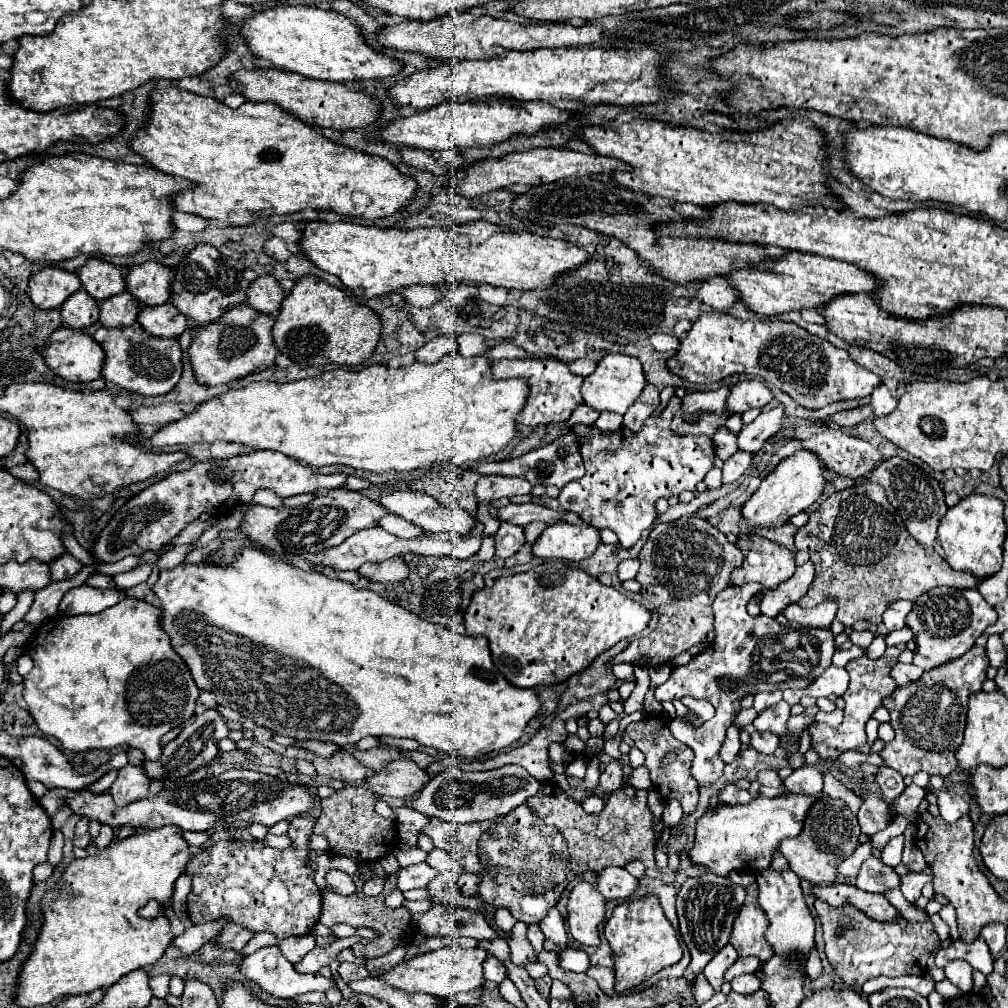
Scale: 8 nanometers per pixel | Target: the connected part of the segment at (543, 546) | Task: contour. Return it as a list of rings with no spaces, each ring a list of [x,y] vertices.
[[[556,523],[546,527],[532,551],[546,559],[588,559],[600,545],[600,529],[586,523]]]

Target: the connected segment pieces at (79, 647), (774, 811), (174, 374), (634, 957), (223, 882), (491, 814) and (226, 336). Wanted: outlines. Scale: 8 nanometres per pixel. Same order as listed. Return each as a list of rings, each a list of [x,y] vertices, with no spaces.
[[[126,597],[124,601],[116,603],[114,607],[108,607],[104,609],[102,613],[96,613],[96,615],[76,615],[76,617],[64,617],[64,615],[58,615],[58,617],[52,617],[48,623],[40,625],[36,635],[32,637],[32,641],[26,643],[26,653],[32,657],[34,661],[34,669],[24,677],[24,701],[28,703],[28,711],[30,715],[34,717],[34,721],[38,723],[40,731],[44,735],[52,735],[56,737],[66,749],[70,751],[86,751],[86,749],[114,749],[114,747],[120,747],[120,745],[128,745],[128,747],[134,747],[134,749],[140,749],[148,761],[156,761],[160,755],[162,755],[162,747],[160,747],[160,737],[164,733],[168,733],[172,727],[176,725],[184,725],[186,721],[190,721],[194,717],[194,703],[196,703],[196,697],[200,693],[200,689],[196,687],[192,675],[190,675],[190,669],[188,665],[182,661],[182,657],[172,649],[172,643],[170,643],[170,637],[168,633],[162,629],[160,625],[160,609],[142,601],[142,599],[132,599],[132,597]]]
[[[780,795],[774,799],[758,797],[748,805],[726,805],[718,803],[710,807],[696,823],[696,839],[690,849],[690,859],[710,867],[713,873],[727,876],[730,871],[758,873],[770,867],[772,855],[780,841],[796,837],[802,831],[806,811],[818,797],[808,795]]]
[[[138,323],[132,327],[100,327],[94,339],[102,345],[106,359],[102,367],[102,377],[116,383],[124,391],[134,391],[140,395],[164,395],[180,379],[182,373],[182,351],[176,339],[162,339],[146,333]]]
[[[644,897],[640,901],[622,903],[614,909],[610,921],[604,927],[604,935],[612,947],[614,971],[616,971],[616,993],[624,993],[646,979],[650,979],[660,969],[674,965],[682,959],[682,947],[676,939],[676,931],[666,919],[656,897]]]
[[[308,815],[295,817],[289,823],[288,837],[294,841],[288,849],[272,849],[260,841],[218,841],[200,853],[194,853],[188,861],[186,871],[192,875],[192,891],[188,895],[188,917],[194,923],[208,923],[218,917],[228,917],[230,923],[248,927],[252,931],[270,931],[278,939],[292,935],[312,933],[320,917],[320,889],[314,885],[312,869],[308,865],[310,855],[310,837],[312,837],[314,819]]]
[[[504,765],[500,769],[478,771],[478,773],[450,769],[440,775],[434,775],[424,785],[420,795],[410,803],[410,807],[428,817],[440,817],[452,823],[478,823],[478,821],[492,821],[512,811],[514,807],[522,805],[526,799],[534,797],[538,789],[540,789],[540,781],[534,779],[520,765]]]
[[[242,303],[226,311],[220,319],[216,319],[216,323],[208,323],[208,327],[198,327],[188,349],[196,381],[208,387],[226,385],[254,371],[264,371],[272,367],[278,353],[272,343],[272,325],[272,315],[264,315]]]

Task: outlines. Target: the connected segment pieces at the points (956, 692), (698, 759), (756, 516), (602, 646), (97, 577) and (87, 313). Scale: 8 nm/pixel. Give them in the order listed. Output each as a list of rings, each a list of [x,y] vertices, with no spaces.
[[[974,645],[960,659],[952,659],[952,663],[924,671],[916,683],[896,687],[896,691],[892,691],[892,695],[888,695],[882,703],[890,711],[890,723],[896,731],[896,739],[886,743],[880,751],[884,763],[896,769],[902,777],[912,777],[918,771],[948,777],[958,767],[954,753],[962,743],[966,727],[968,695],[982,691],[988,667],[990,661],[986,649]]]
[[[746,583],[744,587],[730,585],[720,591],[714,599],[716,639],[702,653],[692,657],[690,663],[672,667],[670,679],[654,691],[654,697],[660,703],[681,700],[690,695],[694,699],[706,699],[716,707],[714,719],[702,723],[700,727],[670,723],[674,737],[694,751],[692,777],[698,785],[710,785],[722,775],[724,761],[720,759],[720,747],[724,743],[726,729],[740,713],[740,701],[744,695],[756,693],[756,687],[762,687],[762,691],[806,687],[832,665],[836,649],[830,629],[802,627],[792,621],[782,625],[774,617],[766,617],[762,613],[752,617],[746,605],[756,591],[760,591],[758,583]]]
[[[808,449],[796,451],[794,455],[782,459],[778,467],[762,479],[758,491],[742,507],[744,519],[750,523],[750,527],[778,527],[786,523],[792,515],[806,511],[810,505],[814,505],[822,497],[828,485],[826,473],[828,469],[820,463],[816,453]]]
[[[540,563],[526,573],[516,573],[496,579],[492,587],[478,589],[472,595],[472,603],[464,613],[466,633],[476,637],[484,635],[490,641],[492,661],[496,669],[516,687],[540,687],[548,683],[562,683],[570,675],[586,669],[594,657],[614,647],[622,639],[630,639],[646,629],[650,611],[616,591],[602,585],[598,579],[584,571],[558,567],[554,563]]]
[[[94,573],[94,575],[90,575],[88,579],[86,579],[86,583],[88,585],[92,585],[92,587],[98,587],[98,589],[102,589],[102,587],[114,587],[114,577],[110,577],[110,575],[102,575],[102,573]]]
[[[84,289],[76,291],[76,295],[70,295],[70,299],[64,301],[60,307],[64,325],[72,329],[84,329],[92,325],[94,321],[98,321],[98,313],[100,313],[98,301],[92,299]]]

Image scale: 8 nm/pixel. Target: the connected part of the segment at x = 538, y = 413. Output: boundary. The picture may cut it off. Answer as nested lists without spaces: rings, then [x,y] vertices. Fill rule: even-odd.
[[[502,359],[492,363],[492,375],[496,379],[508,379],[508,377],[524,377],[530,385],[530,395],[526,401],[524,411],[518,415],[520,425],[550,425],[550,423],[560,423],[566,421],[572,411],[584,401],[580,395],[580,387],[584,377],[574,375],[566,363],[558,359]]]

